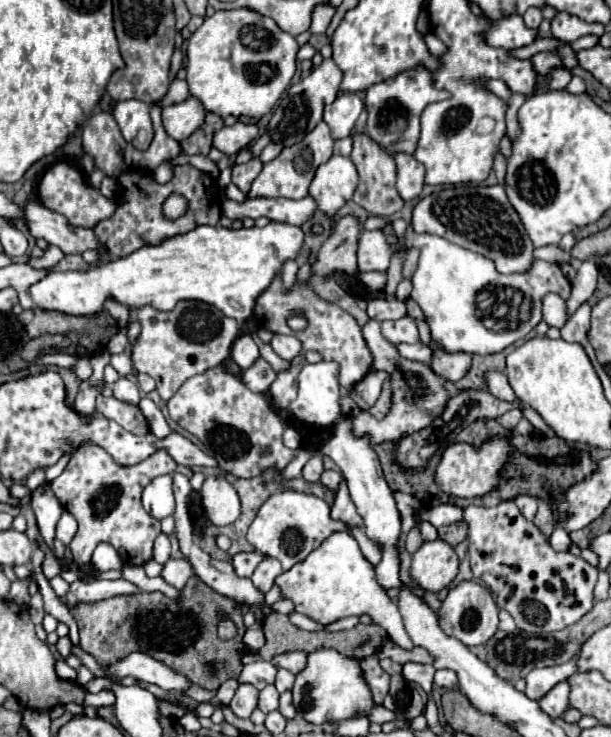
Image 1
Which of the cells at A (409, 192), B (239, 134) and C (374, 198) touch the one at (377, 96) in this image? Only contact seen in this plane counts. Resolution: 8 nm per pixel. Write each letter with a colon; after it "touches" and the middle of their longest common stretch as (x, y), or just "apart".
A: touches (402, 151)
B: apart
C: touches (376, 142)

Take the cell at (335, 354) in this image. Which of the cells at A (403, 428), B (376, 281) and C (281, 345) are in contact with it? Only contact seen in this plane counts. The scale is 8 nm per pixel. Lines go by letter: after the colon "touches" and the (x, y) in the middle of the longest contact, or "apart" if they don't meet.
A: touches (367, 347)
B: apart
C: touches (293, 336)

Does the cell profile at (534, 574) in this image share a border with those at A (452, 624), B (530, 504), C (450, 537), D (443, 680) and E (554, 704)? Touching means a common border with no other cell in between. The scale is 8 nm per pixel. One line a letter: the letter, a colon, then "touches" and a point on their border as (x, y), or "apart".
A: touches (490, 592)
B: touches (521, 512)
C: touches (467, 527)
D: apart
E: apart

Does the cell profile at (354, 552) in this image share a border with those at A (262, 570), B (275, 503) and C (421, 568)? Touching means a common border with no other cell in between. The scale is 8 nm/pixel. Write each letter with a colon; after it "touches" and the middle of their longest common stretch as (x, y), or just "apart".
A: touches (276, 576)
B: touches (328, 538)
C: apart

